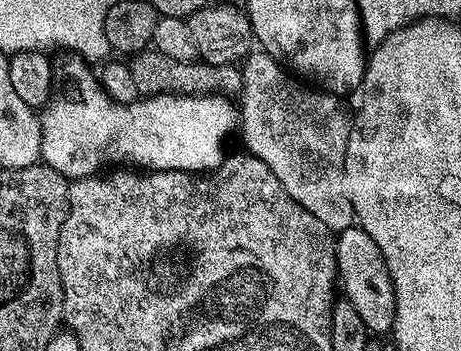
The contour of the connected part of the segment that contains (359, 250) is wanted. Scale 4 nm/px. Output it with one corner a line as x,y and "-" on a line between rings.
354,226
336,233
333,246
333,257
337,263
336,279
343,291
343,299
355,308
361,323
370,333
388,333
393,327
395,294
390,282
389,271
383,262
381,251
371,238
359,226

